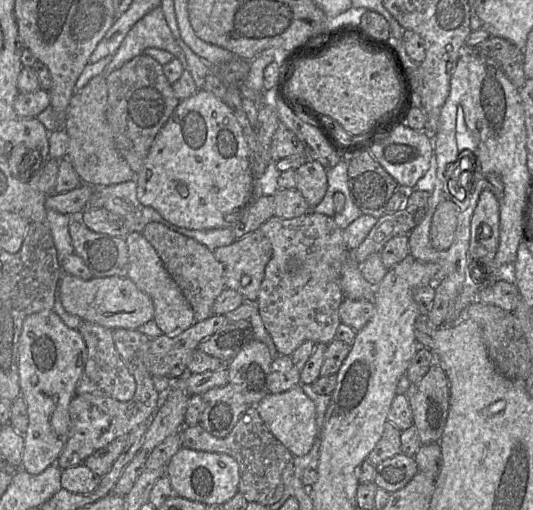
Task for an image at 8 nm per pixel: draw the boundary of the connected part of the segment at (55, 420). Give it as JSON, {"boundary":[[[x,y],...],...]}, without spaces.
{"boundary":[[[44,310],[28,315],[23,322],[18,348],[18,373],[20,395],[24,398],[28,413],[28,426],[23,434],[24,451],[21,468],[36,475],[57,462],[70,431],[69,404],[76,395],[76,385],[87,361],[87,347],[78,329],[64,324],[54,310]]]}

